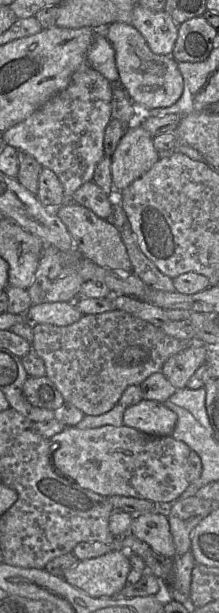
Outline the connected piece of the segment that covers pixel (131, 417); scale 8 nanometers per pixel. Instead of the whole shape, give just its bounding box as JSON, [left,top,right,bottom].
[123,399,178,436]

